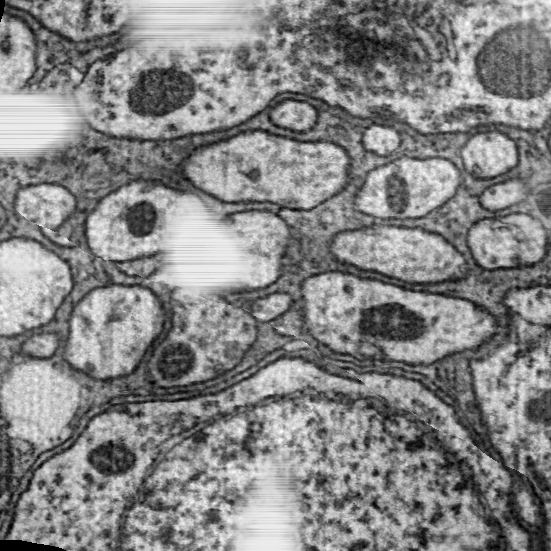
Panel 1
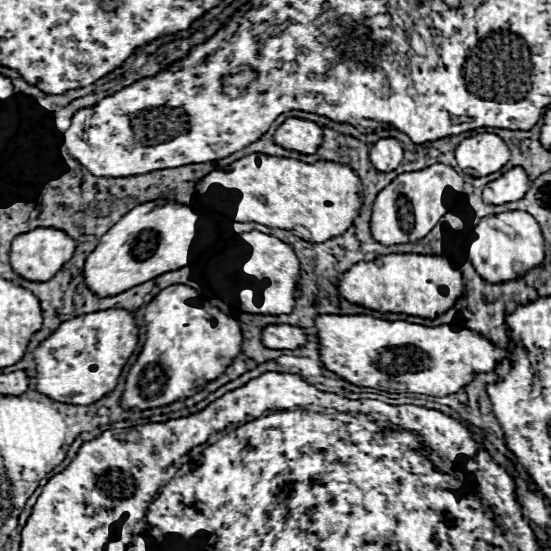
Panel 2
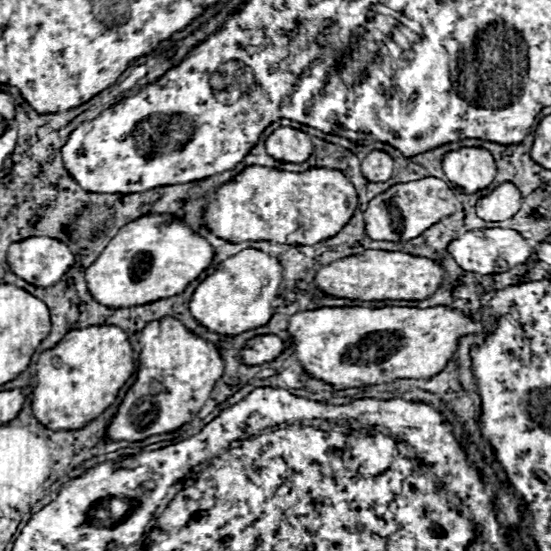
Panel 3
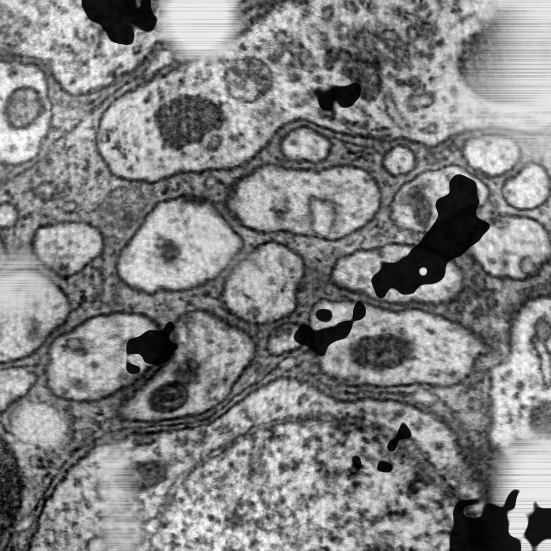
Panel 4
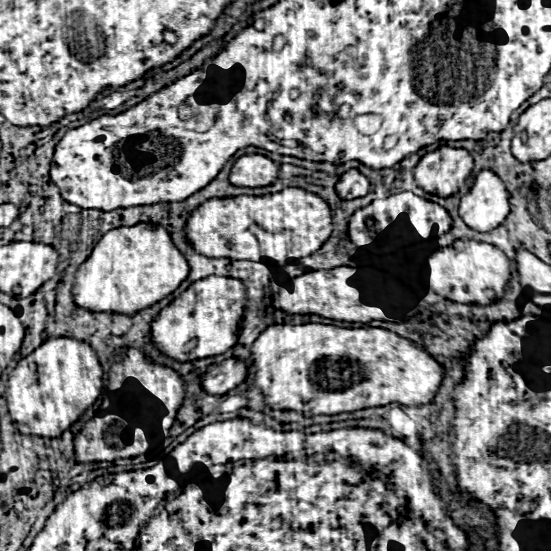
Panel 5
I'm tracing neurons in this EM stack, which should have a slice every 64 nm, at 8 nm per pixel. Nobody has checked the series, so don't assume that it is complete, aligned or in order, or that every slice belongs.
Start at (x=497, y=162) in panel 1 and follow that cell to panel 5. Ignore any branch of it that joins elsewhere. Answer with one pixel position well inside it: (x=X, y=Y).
(x=445, y=171)

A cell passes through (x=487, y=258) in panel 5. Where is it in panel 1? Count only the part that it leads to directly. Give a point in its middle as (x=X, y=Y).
(x=494, y=244)

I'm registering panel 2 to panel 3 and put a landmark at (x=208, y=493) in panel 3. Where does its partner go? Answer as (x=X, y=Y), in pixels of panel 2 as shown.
(x=204, y=480)

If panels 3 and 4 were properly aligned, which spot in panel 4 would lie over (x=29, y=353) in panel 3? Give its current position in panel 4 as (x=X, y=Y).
(x=43, y=338)

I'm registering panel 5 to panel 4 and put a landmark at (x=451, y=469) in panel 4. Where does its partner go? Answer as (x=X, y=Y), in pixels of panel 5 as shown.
(x=434, y=498)

